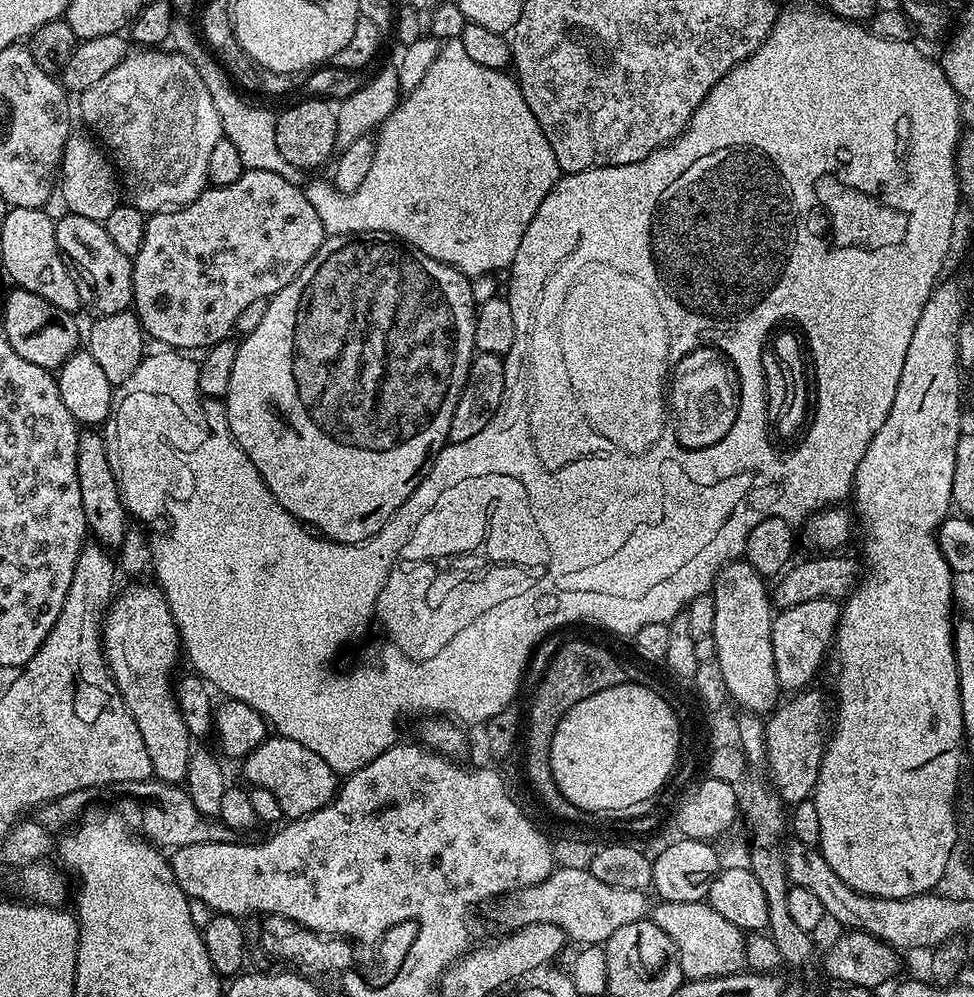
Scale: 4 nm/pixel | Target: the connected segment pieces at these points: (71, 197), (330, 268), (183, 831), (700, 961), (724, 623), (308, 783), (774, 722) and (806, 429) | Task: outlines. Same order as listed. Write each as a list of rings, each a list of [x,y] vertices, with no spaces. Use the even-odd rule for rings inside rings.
[[[73,131],[64,147],[58,173],[58,196],[64,199],[68,212],[103,222],[122,203],[122,185],[105,149],[91,135],[81,132]]]
[[[372,234],[329,235],[322,242],[322,246],[318,246],[318,254],[314,254],[314,258],[310,258],[310,262],[306,262],[306,266],[302,266],[302,270],[298,270],[294,282],[290,282],[285,288],[278,290],[278,294],[271,297],[263,305],[264,313],[261,314],[260,321],[249,330],[248,337],[244,341],[242,339],[239,341],[236,349],[234,371],[230,374],[230,390],[226,397],[228,430],[231,432],[232,439],[235,440],[237,446],[246,454],[246,458],[250,458],[250,462],[254,462],[258,474],[262,474],[262,478],[266,482],[270,494],[274,494],[277,502],[294,519],[300,521],[303,525],[313,524],[320,531],[321,537],[334,540],[338,544],[360,544],[363,540],[368,540],[374,534],[378,534],[378,530],[382,530],[382,526],[392,517],[394,510],[398,510],[398,506],[402,506],[402,502],[406,502],[406,498],[410,498],[410,494],[414,494],[414,490],[418,486],[420,479],[424,477],[432,457],[437,452],[441,452],[444,445],[449,443],[448,431],[450,430],[450,422],[454,418],[454,410],[458,406],[458,398],[462,394],[464,384],[468,381],[468,371],[472,365],[474,353],[477,351],[475,346],[477,307],[478,305],[472,300],[472,280],[467,276],[463,276],[457,268],[452,268],[449,264],[438,262],[434,258],[422,254],[417,248],[413,248],[395,238],[377,238]]]
[[[149,778],[127,785],[126,792],[130,799],[140,803],[141,829],[139,828],[139,831],[142,833],[143,839],[161,850],[175,850],[191,844],[222,842],[229,839],[229,829],[202,815],[198,806],[194,806],[194,802],[190,802],[188,793],[183,787]]]
[[[660,900],[651,905],[650,919],[674,942],[685,981],[718,978],[745,967],[745,933],[706,902]]]
[[[729,560],[720,567],[710,589],[714,598],[714,646],[716,647],[716,664],[722,670],[722,678],[726,678],[726,690],[731,703],[741,704],[743,711],[748,714],[768,714],[777,707],[782,696],[780,683],[776,678],[774,670],[774,646],[770,643],[770,630],[772,629],[772,618],[774,605],[770,599],[770,588],[765,577],[760,576],[750,566],[747,560]]]
[[[269,735],[249,756],[243,757],[242,764],[249,785],[270,790],[270,794],[278,798],[278,806],[282,806],[288,820],[300,820],[314,814],[314,810],[329,804],[338,791],[338,773],[326,766],[314,750],[306,750],[302,742],[294,742],[285,736]]]
[[[804,690],[793,695],[796,696],[793,700],[785,699],[767,717],[764,725],[763,763],[768,764],[767,779],[776,795],[788,806],[801,804],[815,793],[818,770],[824,757],[826,729],[830,724],[830,708],[829,705],[828,708],[824,705],[822,693],[812,691]]]
[[[776,316],[764,332],[760,332],[760,397],[764,399],[765,448],[780,455],[788,455],[804,448],[812,428],[816,428],[816,416],[820,416],[820,364],[816,364],[816,348],[812,348],[812,336],[804,328],[800,316]]]

